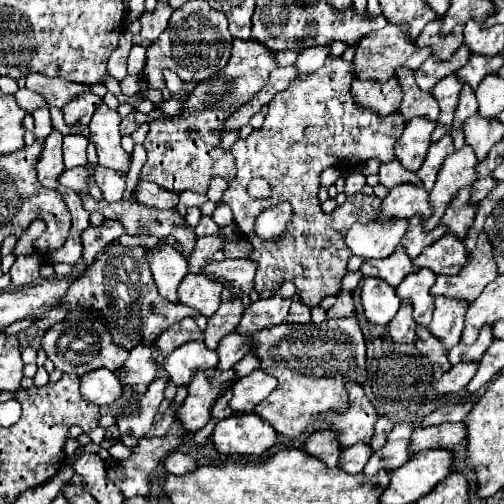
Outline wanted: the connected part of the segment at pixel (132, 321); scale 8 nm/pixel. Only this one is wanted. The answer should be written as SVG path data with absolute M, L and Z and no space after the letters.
M110 244L102 254L96 256L94 264L86 268L84 276L72 282L70 294L66 294L66 302L62 302L62 306L54 310L54 314L50 314L46 322L34 322L34 324L40 330L48 330L54 322L60 322L68 310L78 306L86 306L86 308L90 306L100 310L116 344L132 350L134 346L138 346L138 342L152 342L162 334L164 328L194 314L194 310L190 306L174 304L160 296L158 288L154 286L148 254L150 248L144 246L130 248L122 244Z

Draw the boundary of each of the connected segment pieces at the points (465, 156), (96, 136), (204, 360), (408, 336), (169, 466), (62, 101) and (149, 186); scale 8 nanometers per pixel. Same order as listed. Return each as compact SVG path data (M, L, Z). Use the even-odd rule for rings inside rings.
M466 144L460 150L456 150L454 154L446 156L436 184L430 192L430 202L434 206L434 214L424 222L424 226L428 230L436 228L440 224L442 214L446 212L446 208L450 206L454 194L458 194L460 188L472 184L478 178L478 158L474 154L474 150Z
M104 104L98 106L94 112L88 128L90 128L90 142L96 144L98 150L98 164L110 168L122 176L128 176L130 170L130 154L124 152L120 146L120 116L116 110L108 110Z
M204 340L186 342L184 346L178 346L174 352L170 352L164 360L164 370L168 372L170 380L180 386L188 384L192 374L202 368L216 368L218 354L216 350L208 348Z
M402 300L402 306L398 310L398 314L390 320L390 336L394 342L416 342L418 334L416 328L418 324L412 318L412 306L410 300Z
M174 452L174 454L170 454L170 458L166 458L166 462L164 462L164 468L170 472L170 474L188 474L188 472L192 472L194 468L196 468L196 462L188 456L188 454L184 454L184 452Z
M36 72L26 76L26 88L42 94L46 98L48 106L56 106L56 108L64 108L72 98L90 90L88 84L66 82L62 78L48 78L48 76L42 76Z
M138 182L136 200L152 208L174 208L178 204L178 194L174 194L172 190L164 190L154 182Z

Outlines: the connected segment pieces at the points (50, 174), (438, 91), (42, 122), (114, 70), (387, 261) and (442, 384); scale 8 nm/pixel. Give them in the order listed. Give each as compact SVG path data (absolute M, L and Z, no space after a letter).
M52 130L52 134L44 142L42 156L38 158L38 180L46 188L58 190L58 174L62 174L62 134L58 130Z
M456 74L444 76L444 78L432 88L432 94L434 94L434 98L436 98L438 104L440 104L440 118L438 118L438 122L444 124L446 128L452 126L452 118L454 118L458 100L460 100L460 90L462 90L462 82L458 80Z
M44 106L44 108L34 110L32 116L34 116L34 136L36 136L38 142L44 142L44 138L48 136L48 132L50 132L50 128L52 128L50 112L48 112L48 108Z
M126 30L126 34L122 34L122 42L118 44L118 50L110 56L110 62L108 62L112 78L122 80L126 76L126 60L128 60L130 48L132 48L132 32Z
M400 246L394 254L382 258L382 260L366 260L362 266L360 266L362 274L364 276L378 276L386 282L390 282L392 286L398 286L402 282L402 278L414 270L418 270L412 262L412 258L406 254L406 250Z
M460 362L460 364L454 364L436 382L436 390L440 394L450 394L450 392L458 392L458 390L466 388L466 384L476 374L476 366L478 366L478 362Z

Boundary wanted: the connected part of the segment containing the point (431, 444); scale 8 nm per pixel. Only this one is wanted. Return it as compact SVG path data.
M444 422L430 428L418 428L410 442L410 450L418 452L424 448L450 448L466 442L464 422Z

